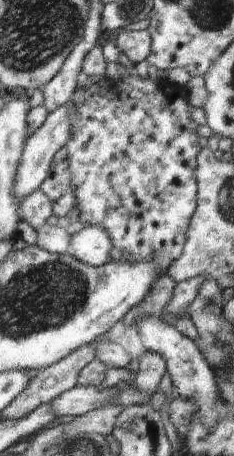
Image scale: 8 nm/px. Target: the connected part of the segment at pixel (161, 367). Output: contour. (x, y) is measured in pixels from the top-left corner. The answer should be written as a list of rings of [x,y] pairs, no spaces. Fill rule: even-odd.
[[[146,350],[138,358],[139,367],[136,369],[136,379],[132,382],[132,385],[137,390],[152,395],[156,389],[160,379],[167,371],[167,365],[164,358],[155,351]]]

